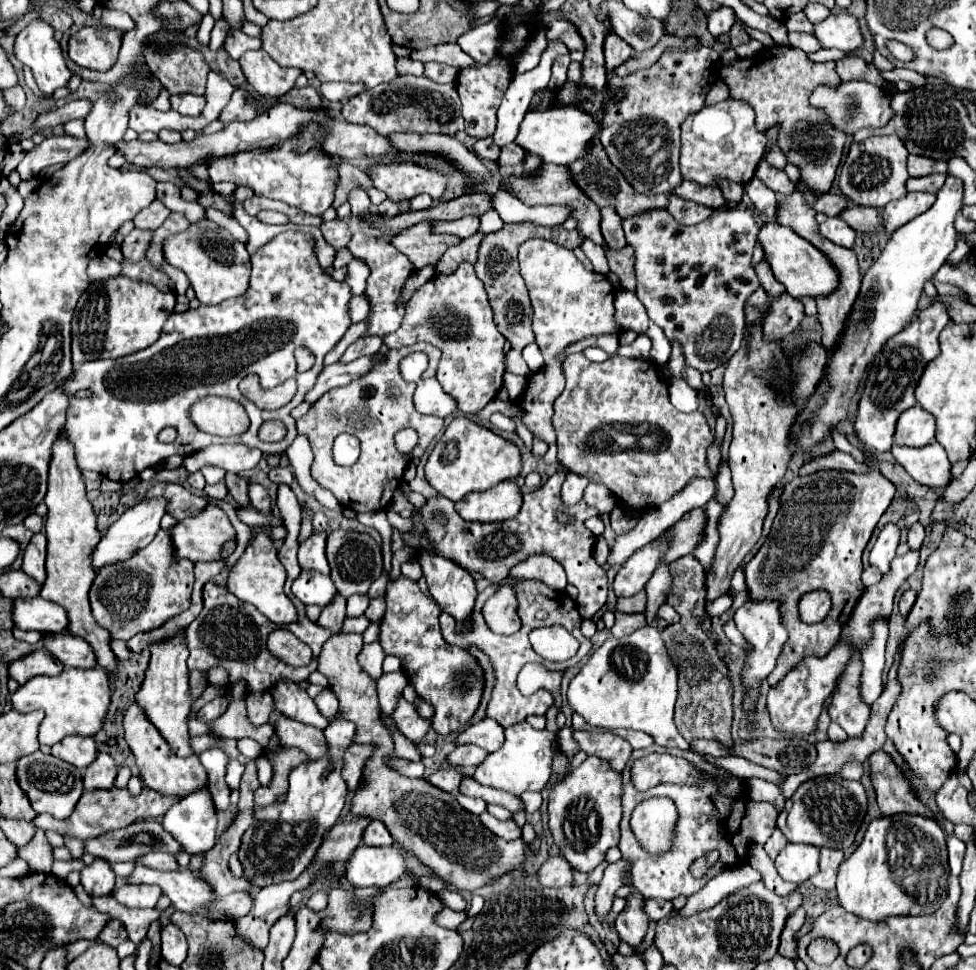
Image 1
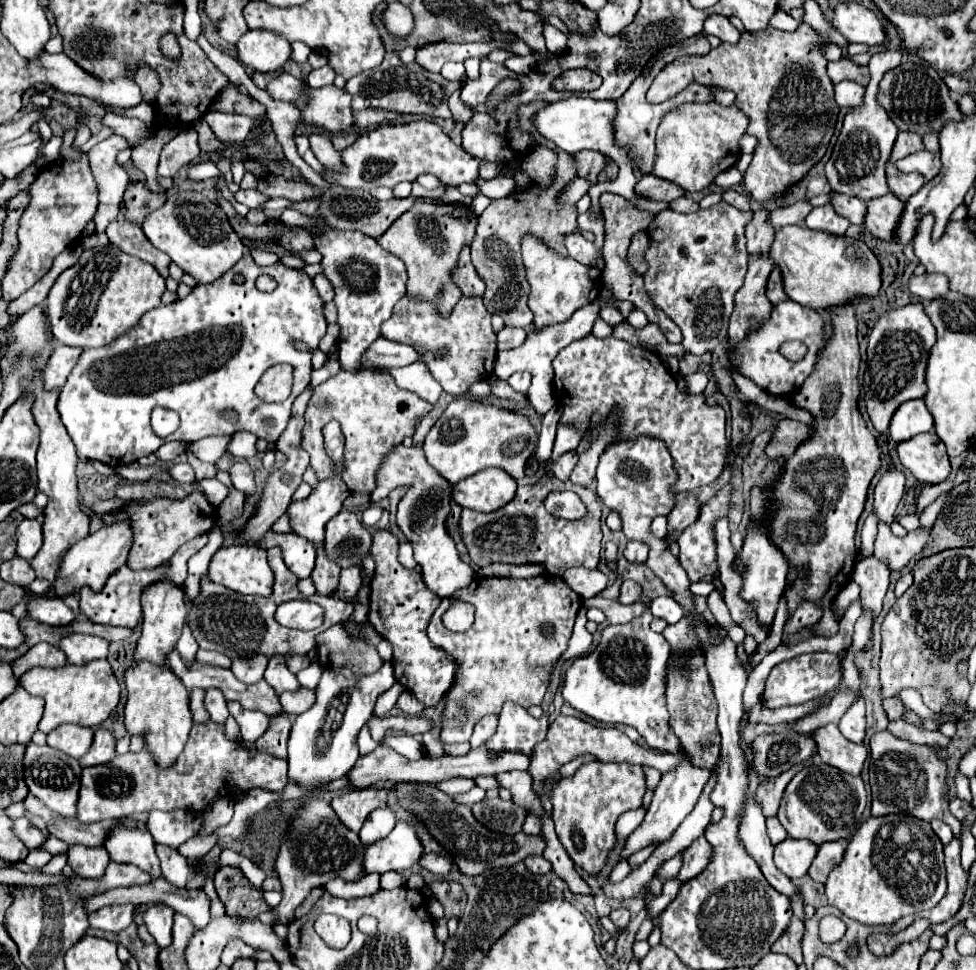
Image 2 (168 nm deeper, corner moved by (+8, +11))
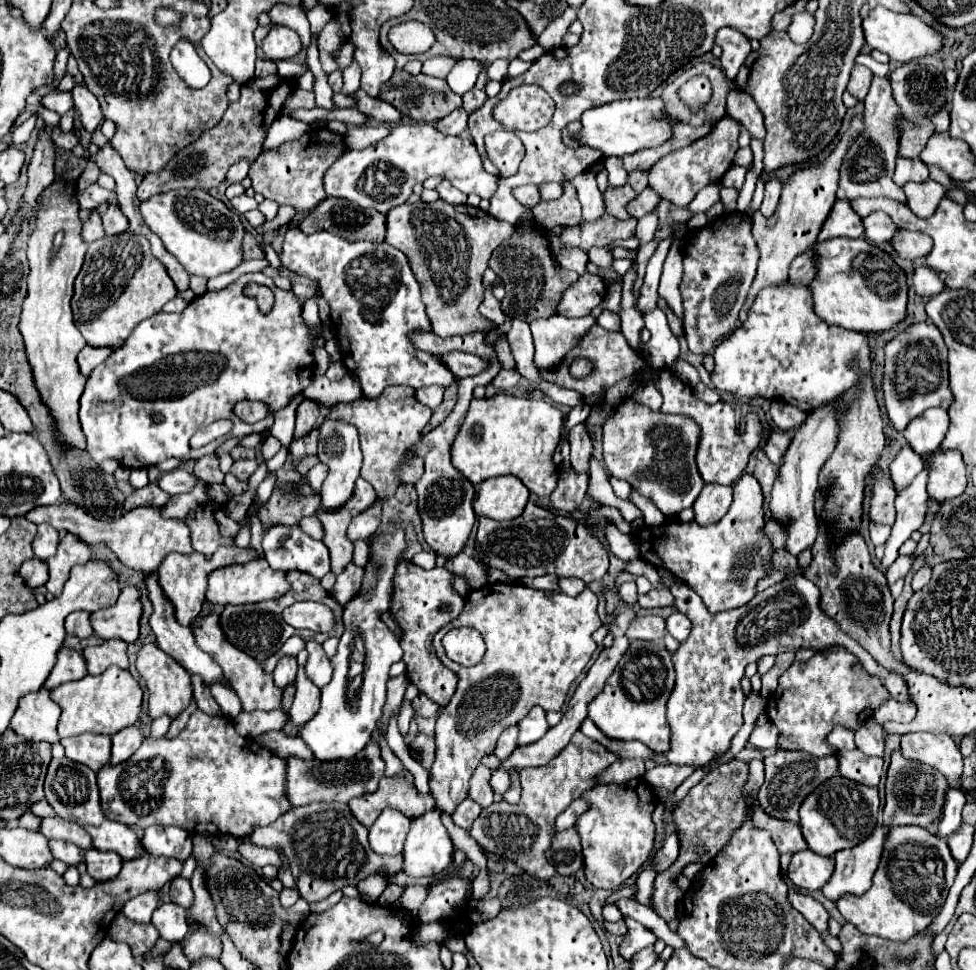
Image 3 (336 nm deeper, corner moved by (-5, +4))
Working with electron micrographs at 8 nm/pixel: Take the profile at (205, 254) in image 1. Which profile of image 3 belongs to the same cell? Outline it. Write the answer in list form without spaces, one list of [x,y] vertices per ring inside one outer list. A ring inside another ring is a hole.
[[[175,189],[153,195],[139,203],[139,211],[145,225],[159,235],[165,249],[177,257],[189,275],[211,279],[235,269],[243,261],[241,241],[245,231],[239,215],[203,189]]]

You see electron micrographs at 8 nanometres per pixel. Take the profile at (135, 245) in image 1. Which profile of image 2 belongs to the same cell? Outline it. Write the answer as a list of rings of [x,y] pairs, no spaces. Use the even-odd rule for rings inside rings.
[[[138,184],[138,188],[130,188],[130,192],[124,192],[126,220],[140,226],[150,212],[164,204],[164,200],[166,196],[150,196],[150,192],[142,188],[142,184]]]

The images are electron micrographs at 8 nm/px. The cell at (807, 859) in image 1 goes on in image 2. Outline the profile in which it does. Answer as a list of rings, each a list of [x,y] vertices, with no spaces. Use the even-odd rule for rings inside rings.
[[[788,836],[774,850],[776,868],[782,874],[786,874],[790,880],[802,878],[808,872],[814,856],[818,852],[816,848],[818,846],[814,842],[810,842],[810,840],[804,840],[804,838],[798,840],[798,838],[790,838]]]

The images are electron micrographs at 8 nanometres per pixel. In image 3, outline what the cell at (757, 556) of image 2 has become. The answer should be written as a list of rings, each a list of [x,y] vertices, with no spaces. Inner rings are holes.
[[[825,403],[823,407],[811,411],[805,419],[805,423],[797,429],[797,433],[791,439],[791,445],[785,453],[783,465],[779,467],[779,475],[771,493],[769,509],[775,519],[787,519],[791,523],[789,539],[787,539],[787,551],[791,555],[799,555],[803,549],[809,549],[815,543],[817,537],[817,519],[815,519],[815,487],[819,485],[819,471],[833,453],[837,439],[839,439],[839,421],[837,421],[837,407],[831,403]]]

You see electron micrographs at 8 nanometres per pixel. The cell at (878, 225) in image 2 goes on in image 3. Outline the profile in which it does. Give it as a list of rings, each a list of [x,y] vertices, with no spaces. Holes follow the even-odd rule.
[[[899,229],[899,235],[891,241],[899,257],[903,259],[923,259],[933,249],[933,239],[929,235],[923,235],[919,231],[903,231]]]

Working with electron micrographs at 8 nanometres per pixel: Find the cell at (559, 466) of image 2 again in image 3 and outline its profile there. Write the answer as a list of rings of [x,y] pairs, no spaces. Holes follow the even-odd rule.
[[[579,423],[571,429],[569,445],[571,445],[571,465],[573,465],[573,469],[585,473],[589,469],[589,457],[593,453],[593,447],[591,447],[591,439],[589,439],[583,423]]]

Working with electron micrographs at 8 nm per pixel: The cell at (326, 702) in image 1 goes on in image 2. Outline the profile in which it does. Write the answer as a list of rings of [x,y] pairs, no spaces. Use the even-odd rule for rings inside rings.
[[[300,688],[294,694],[284,692],[280,696],[280,702],[286,714],[302,714],[314,706],[314,700],[316,700],[316,690],[308,690],[308,688]]]

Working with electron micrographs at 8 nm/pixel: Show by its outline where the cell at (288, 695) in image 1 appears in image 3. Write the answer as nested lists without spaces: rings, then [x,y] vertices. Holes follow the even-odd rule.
[[[281,657],[275,671],[273,671],[273,677],[275,677],[275,685],[285,689],[289,683],[295,681],[295,675],[297,675],[297,659],[295,657]]]

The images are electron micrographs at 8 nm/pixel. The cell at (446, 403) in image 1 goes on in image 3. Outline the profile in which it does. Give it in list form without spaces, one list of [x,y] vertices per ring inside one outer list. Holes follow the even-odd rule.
[[[295,227],[285,233],[281,263],[297,275],[317,281],[321,295],[331,307],[331,319],[337,325],[341,361],[347,371],[359,377],[367,399],[377,399],[391,385],[421,389],[429,385],[449,387],[455,381],[439,357],[417,349],[409,341],[411,333],[431,331],[431,321],[421,301],[419,283],[399,249],[385,241],[345,241],[333,233],[305,235]]]

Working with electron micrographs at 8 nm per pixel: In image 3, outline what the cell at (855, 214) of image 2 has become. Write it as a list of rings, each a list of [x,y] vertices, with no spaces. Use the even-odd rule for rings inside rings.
[[[881,211],[877,213],[871,213],[869,217],[863,219],[863,225],[865,225],[865,235],[869,241],[873,243],[885,243],[885,241],[891,241],[893,235],[899,231],[899,227],[891,221],[889,215],[883,215]]]

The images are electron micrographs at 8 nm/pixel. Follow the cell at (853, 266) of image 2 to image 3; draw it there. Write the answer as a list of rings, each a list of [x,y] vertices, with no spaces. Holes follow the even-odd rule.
[[[835,237],[815,243],[819,251],[819,275],[811,281],[815,313],[829,325],[851,331],[883,333],[907,317],[907,277],[905,271],[883,249],[869,245],[865,239]]]

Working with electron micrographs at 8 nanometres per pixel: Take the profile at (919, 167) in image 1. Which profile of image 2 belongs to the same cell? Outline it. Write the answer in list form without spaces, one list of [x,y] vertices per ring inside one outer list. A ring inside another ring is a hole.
[[[900,132],[898,138],[896,138],[896,144],[894,144],[890,162],[896,162],[896,160],[900,160],[908,154],[920,152],[920,150],[924,150],[924,142],[922,142],[920,136],[914,136],[912,132]]]

